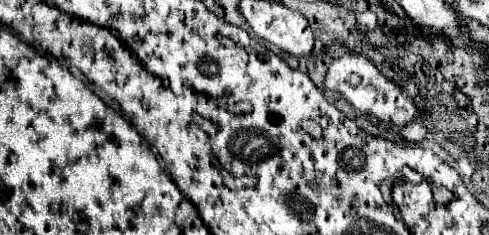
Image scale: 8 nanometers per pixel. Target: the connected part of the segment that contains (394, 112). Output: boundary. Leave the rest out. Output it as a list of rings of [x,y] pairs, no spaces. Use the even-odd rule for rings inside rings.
[[[347,53],[347,55],[335,59],[329,65],[327,75],[325,75],[323,81],[325,81],[323,89],[333,89],[333,91],[343,93],[349,99],[349,103],[355,107],[357,113],[367,113],[365,117],[371,123],[375,123],[375,125],[389,123],[387,127],[393,129],[393,131],[397,131],[409,143],[419,143],[425,137],[427,129],[423,125],[419,125],[419,123],[411,123],[411,121],[417,119],[417,113],[419,113],[417,107],[415,107],[415,103],[407,97],[407,93],[399,85],[395,85],[393,81],[389,81],[387,77],[383,77],[381,71],[367,57],[357,55],[357,53]],[[379,119],[381,119],[381,123],[379,123]],[[393,123],[403,125],[403,127],[397,127]],[[405,123],[409,123],[409,125],[405,125]]]

